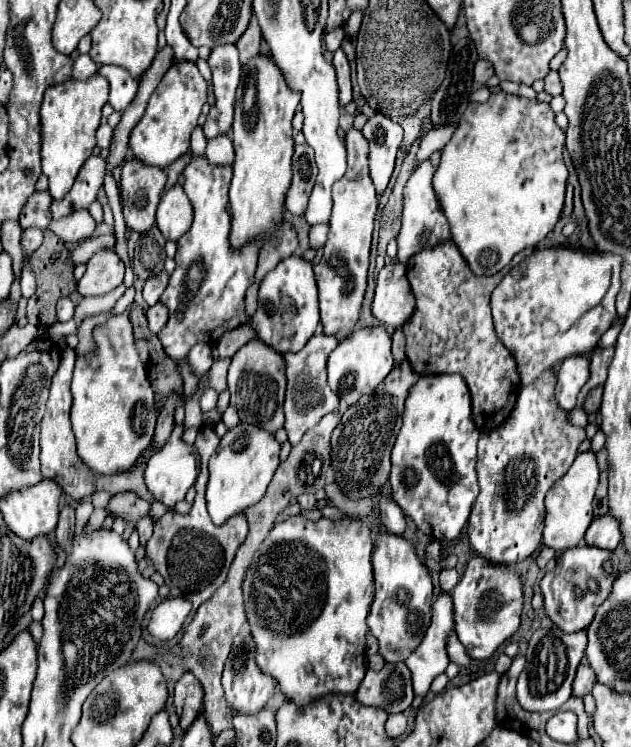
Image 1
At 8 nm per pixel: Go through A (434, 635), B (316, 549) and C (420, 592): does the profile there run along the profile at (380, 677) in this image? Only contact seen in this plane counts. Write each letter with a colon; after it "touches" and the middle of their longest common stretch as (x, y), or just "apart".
A: touches (410, 677)
B: touches (361, 681)
C: touches (395, 663)

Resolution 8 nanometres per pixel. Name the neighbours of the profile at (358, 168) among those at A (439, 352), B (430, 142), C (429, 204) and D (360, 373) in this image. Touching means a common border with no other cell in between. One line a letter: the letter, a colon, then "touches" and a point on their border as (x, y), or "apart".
A: apart
B: apart
C: apart
D: touches (348, 335)

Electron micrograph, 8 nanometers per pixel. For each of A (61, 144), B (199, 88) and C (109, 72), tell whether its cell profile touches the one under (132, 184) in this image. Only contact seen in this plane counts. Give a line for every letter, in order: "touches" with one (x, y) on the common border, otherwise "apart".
A: apart
B: touches (146, 163)
C: apart

